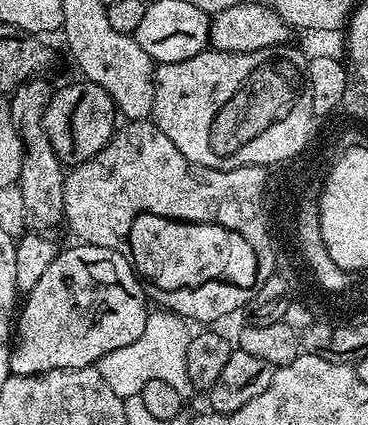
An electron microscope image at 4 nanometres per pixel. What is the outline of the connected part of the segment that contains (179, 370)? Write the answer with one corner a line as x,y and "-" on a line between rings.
174,311
147,312
144,331
140,331
140,339
136,339
136,343
128,343
128,347
116,347
116,351
108,351
108,355
96,362
100,375
104,375
104,383
108,383
118,397
125,399
138,395
144,383
152,379
164,379
180,394
189,394
192,382
188,371
188,343
192,329
176,314

